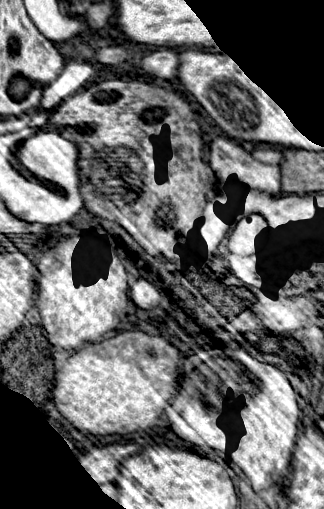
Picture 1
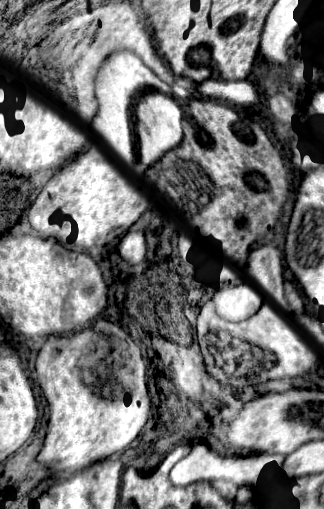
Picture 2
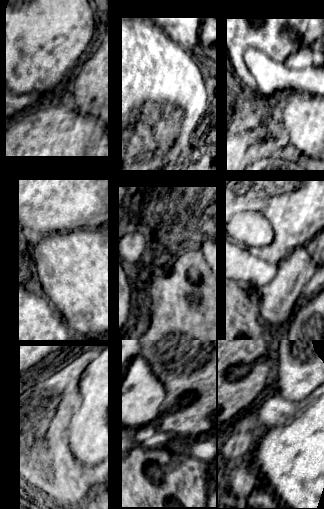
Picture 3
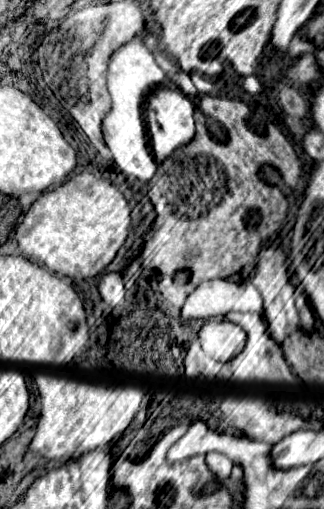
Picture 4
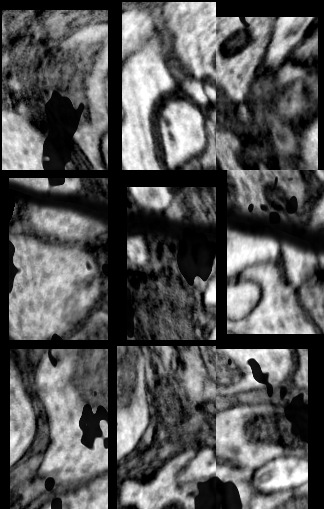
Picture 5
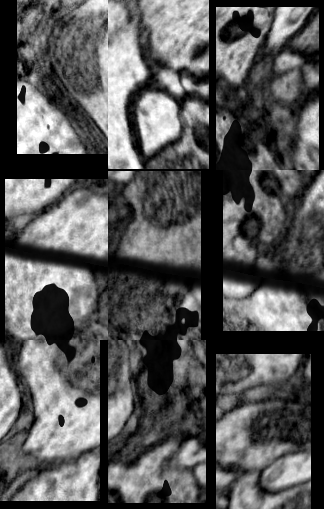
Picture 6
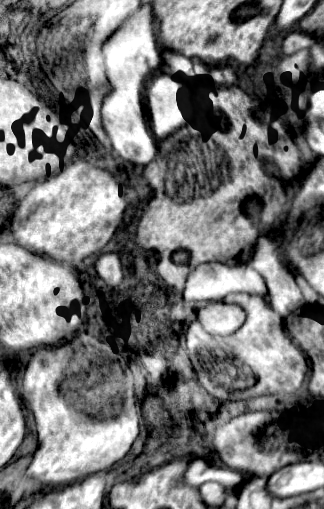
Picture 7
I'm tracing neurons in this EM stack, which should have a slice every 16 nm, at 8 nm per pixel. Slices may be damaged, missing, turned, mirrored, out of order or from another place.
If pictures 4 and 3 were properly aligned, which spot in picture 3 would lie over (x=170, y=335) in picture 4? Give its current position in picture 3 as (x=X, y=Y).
(x=200, y=221)

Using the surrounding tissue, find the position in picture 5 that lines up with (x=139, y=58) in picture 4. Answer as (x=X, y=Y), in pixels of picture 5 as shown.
(x=151, y=68)

